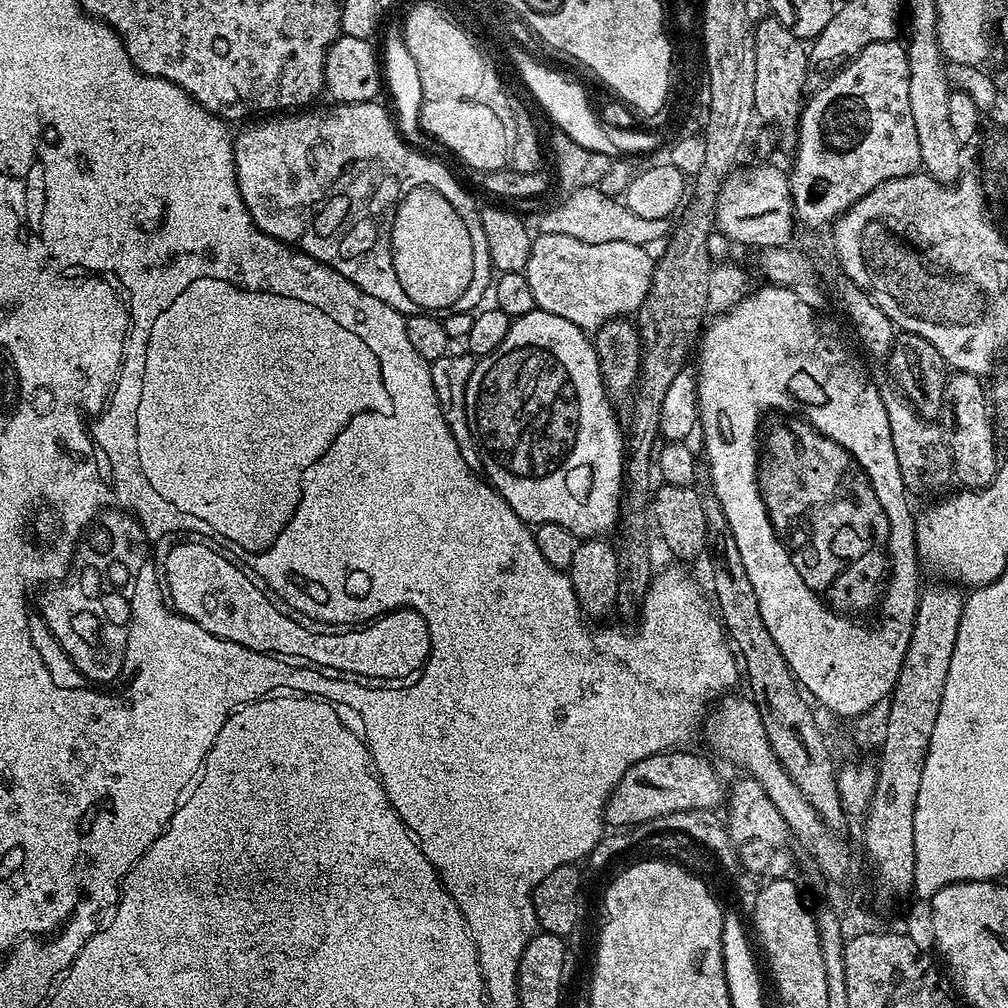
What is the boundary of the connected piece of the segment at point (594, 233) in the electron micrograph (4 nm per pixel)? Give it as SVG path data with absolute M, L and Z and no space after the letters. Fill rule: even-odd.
M599 187L583 188L567 193L561 204L556 204L540 220L540 232L553 232L566 234L570 238L578 238L582 242L597 244L598 242L634 242L652 246L655 240L663 241L669 235L670 224L668 220L655 220L642 218L634 214L619 199L616 200L606 193L600 192Z

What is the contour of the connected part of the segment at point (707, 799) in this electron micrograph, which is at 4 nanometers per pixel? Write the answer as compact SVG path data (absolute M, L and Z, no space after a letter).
M669 750L634 762L622 774L622 782L610 795L604 806L604 818L613 829L628 830L631 824L658 822L663 816L686 810L719 809L726 800L726 784L720 781L716 768L704 756L695 756L688 750Z

